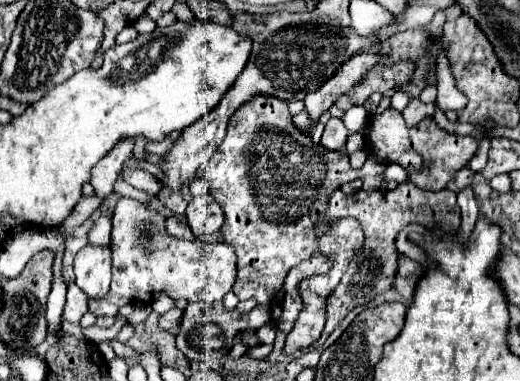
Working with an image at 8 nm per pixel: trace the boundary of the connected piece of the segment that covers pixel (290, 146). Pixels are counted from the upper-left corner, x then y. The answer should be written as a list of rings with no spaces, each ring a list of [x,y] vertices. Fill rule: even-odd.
[[[258,96],[246,106],[238,108],[234,116],[228,122],[228,132],[206,168],[202,170],[204,180],[210,184],[210,194],[216,198],[216,202],[224,210],[224,226],[222,232],[226,236],[226,242],[236,250],[238,264],[236,264],[236,282],[232,286],[232,292],[240,300],[256,300],[258,304],[268,306],[272,296],[282,288],[284,278],[288,272],[302,260],[310,258],[314,252],[322,252],[326,258],[332,260],[332,270],[336,270],[336,278],[342,278],[350,260],[357,256],[362,249],[362,230],[356,220],[346,218],[338,220],[332,230],[326,236],[316,236],[312,226],[318,212],[326,210],[328,198],[334,190],[338,190],[344,182],[361,179],[365,182],[365,189],[379,189],[382,184],[382,174],[386,168],[384,160],[374,156],[368,158],[362,168],[356,169],[350,166],[348,154],[344,152],[332,152],[326,150],[320,144],[314,144],[310,136],[306,136],[302,130],[292,126],[292,116],[288,112],[288,102],[268,96]]]

